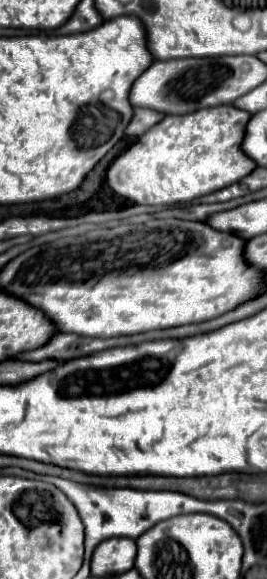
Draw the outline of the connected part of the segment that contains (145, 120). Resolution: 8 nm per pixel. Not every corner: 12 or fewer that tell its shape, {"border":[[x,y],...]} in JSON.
{"border":[[135,109],[125,135],[139,137],[159,123],[165,113]]}

